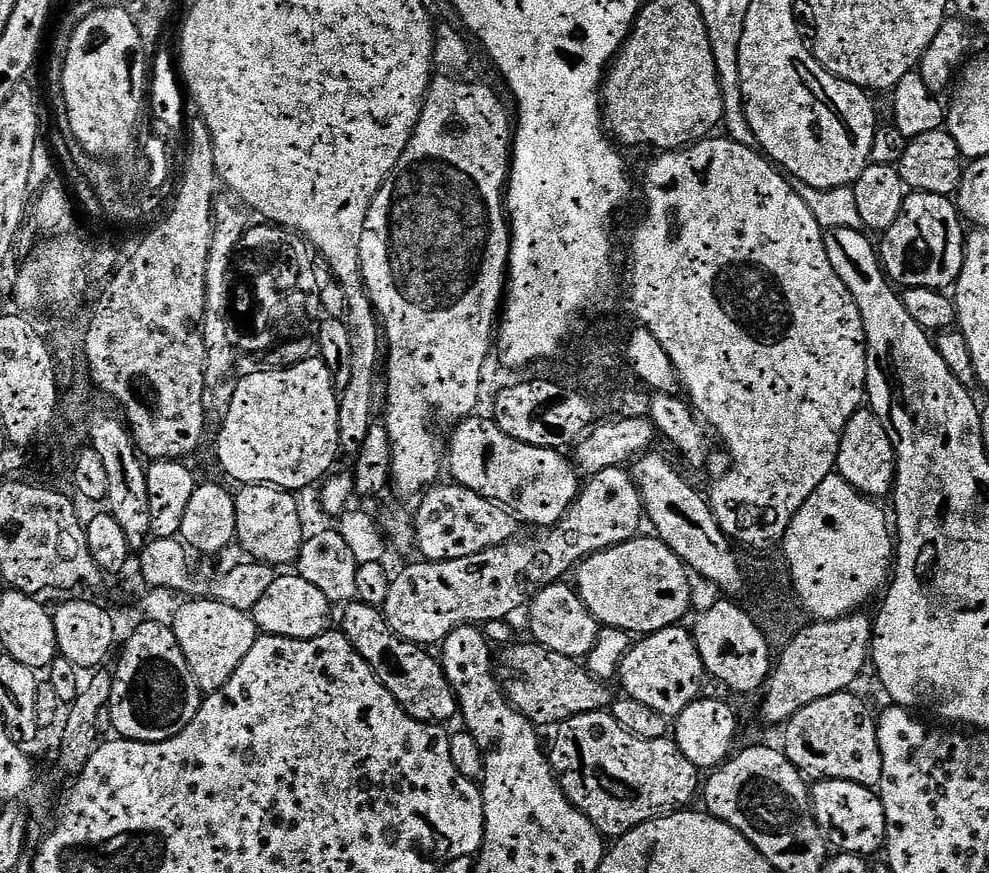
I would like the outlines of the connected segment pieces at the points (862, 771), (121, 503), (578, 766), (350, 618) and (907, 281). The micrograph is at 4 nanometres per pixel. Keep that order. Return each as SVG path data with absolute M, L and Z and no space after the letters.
M839 692L798 710L783 729L782 751L793 766L809 777L858 782L875 789L884 776L878 720L854 693Z
M99 419L91 430L89 445L97 452L107 470L107 493L109 513L122 526L131 551L140 552L146 547L151 531L148 478L145 467L139 458L131 433L119 420Z
M608 710L571 716L555 732L556 741L552 748L550 744L550 763L560 781L560 789L568 795L568 800L578 811L590 818L590 822L605 838L622 837L659 816L671 816L674 812L687 809L695 796L697 799L702 784L701 773L690 762L690 758L682 754L675 739L638 738L627 732Z
M350 603L343 609L344 625L342 625L342 631L344 636L352 643L358 655L372 667L376 677L382 682L382 686L386 686L386 690L390 690L392 697L404 707L405 714L414 720L419 720L426 724L439 724L441 726L447 725L447 720L457 719L458 705L456 695L446 678L443 663L437 657L435 660L428 653L431 651L427 647L411 644L408 640L403 640L398 634L394 634L394 630L390 630L383 611L379 607L371 608L368 604L360 603Z
M914 190L907 193L902 212L892 228L904 228L904 240L908 240L908 236L912 236L912 240L904 244L904 264L892 264L892 260L888 260L888 256L892 256L888 248L878 250L885 275L904 288L928 288L943 292L951 289L964 268L966 232L963 232L963 227L959 207L951 197L932 194L928 204L920 204L920 192Z

